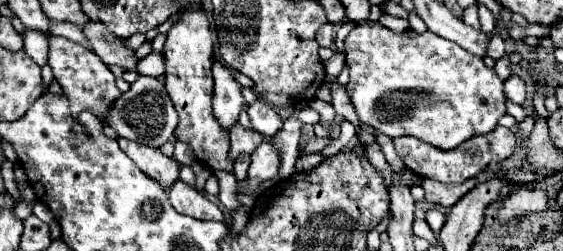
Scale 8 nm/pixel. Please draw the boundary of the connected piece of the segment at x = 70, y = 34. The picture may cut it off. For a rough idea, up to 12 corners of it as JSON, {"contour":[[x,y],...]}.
{"contour":[[52,23],[50,33],[76,41],[80,45],[92,45],[84,39],[82,29],[72,23]]}

